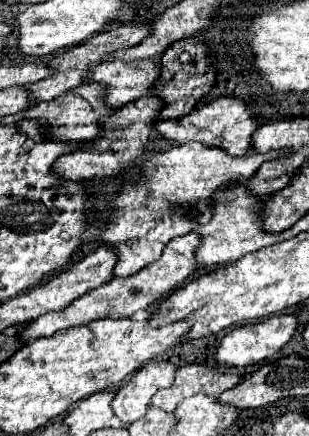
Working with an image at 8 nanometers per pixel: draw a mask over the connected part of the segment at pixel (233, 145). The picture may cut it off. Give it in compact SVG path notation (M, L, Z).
M218 98L206 106L190 112L188 116L180 118L180 120L158 120L154 124L154 128L166 140L172 140L178 144L196 140L204 146L220 146L230 156L244 156L246 152L250 152L252 132L258 128L258 120L252 118L248 106L244 106L244 102L240 98Z

